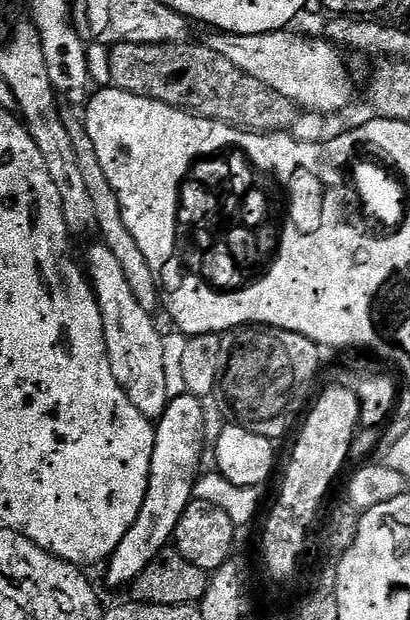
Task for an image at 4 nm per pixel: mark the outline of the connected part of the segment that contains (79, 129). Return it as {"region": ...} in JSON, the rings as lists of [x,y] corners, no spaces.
{"region":[[[72,110],[63,113],[65,127],[68,129],[68,136],[72,139],[72,148],[75,149],[76,153],[76,164],[79,165],[84,184],[87,185],[88,196],[91,197],[92,206],[95,209],[97,233],[100,232],[103,245],[115,253],[116,260],[119,261],[120,268],[123,268],[124,276],[127,277],[128,284],[131,285],[132,294],[136,296],[136,300],[140,301],[140,306],[151,314],[155,313],[158,306],[158,286],[154,276],[156,274],[155,269],[148,264],[144,254],[137,247],[136,240],[133,239],[127,225],[124,224],[119,198],[108,182],[107,176],[104,175],[104,170],[100,166],[100,160],[96,154],[96,148],[93,147],[91,137],[88,136],[85,123],[79,117],[77,119],[75,114],[69,111]]]}

